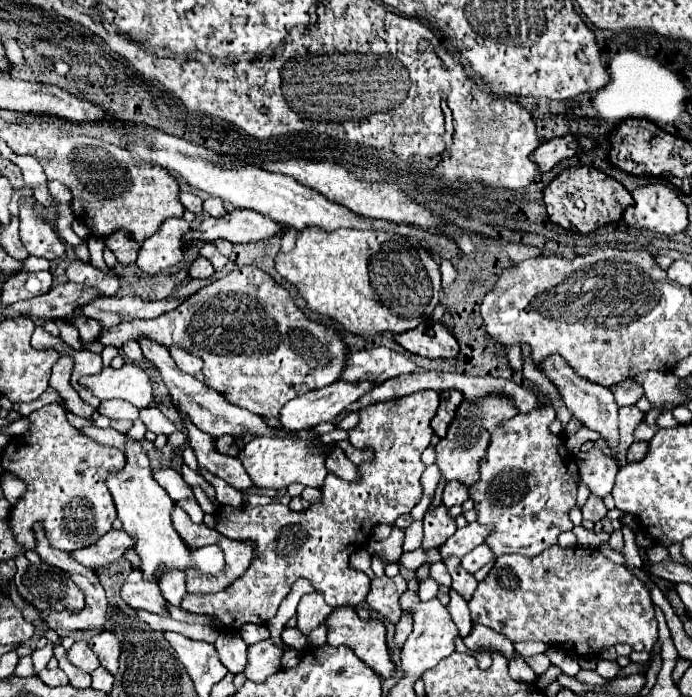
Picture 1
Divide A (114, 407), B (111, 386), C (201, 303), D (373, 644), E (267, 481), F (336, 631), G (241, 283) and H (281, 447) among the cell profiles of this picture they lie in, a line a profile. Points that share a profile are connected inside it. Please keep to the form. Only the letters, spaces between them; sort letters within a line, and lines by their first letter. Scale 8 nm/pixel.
A
B
C G
D F
E H

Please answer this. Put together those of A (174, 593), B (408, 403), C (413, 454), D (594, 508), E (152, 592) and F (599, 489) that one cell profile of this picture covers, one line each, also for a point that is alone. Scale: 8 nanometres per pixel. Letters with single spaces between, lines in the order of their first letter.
A
B C
D
E
F

